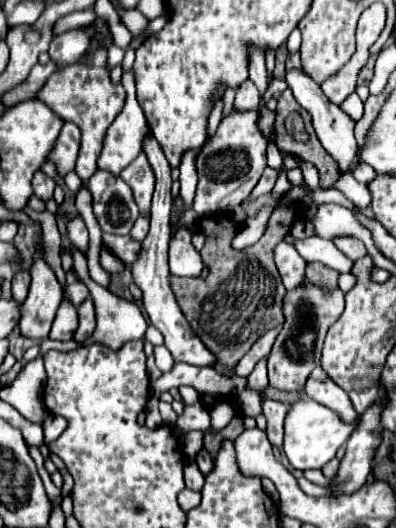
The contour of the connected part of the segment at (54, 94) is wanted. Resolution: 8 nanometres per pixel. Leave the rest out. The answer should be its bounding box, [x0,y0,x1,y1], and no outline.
[37,48,125,182]

